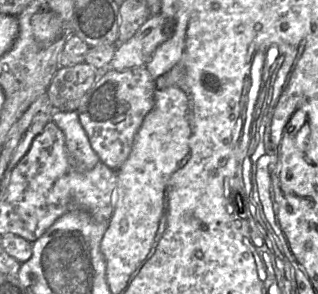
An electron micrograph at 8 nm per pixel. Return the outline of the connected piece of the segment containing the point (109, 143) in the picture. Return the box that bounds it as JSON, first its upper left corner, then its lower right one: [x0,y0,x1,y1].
[78,66,155,170]

